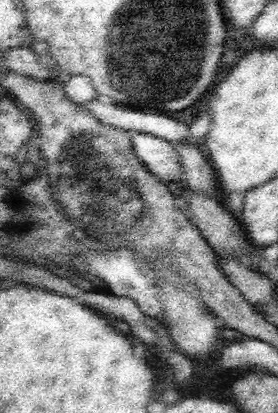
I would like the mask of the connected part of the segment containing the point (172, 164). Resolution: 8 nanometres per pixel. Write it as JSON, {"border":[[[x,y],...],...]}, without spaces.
{"border":[[[136,134],[132,148],[136,156],[144,162],[148,172],[160,182],[170,184],[182,180],[184,168],[176,144],[156,138],[152,134]]]}

